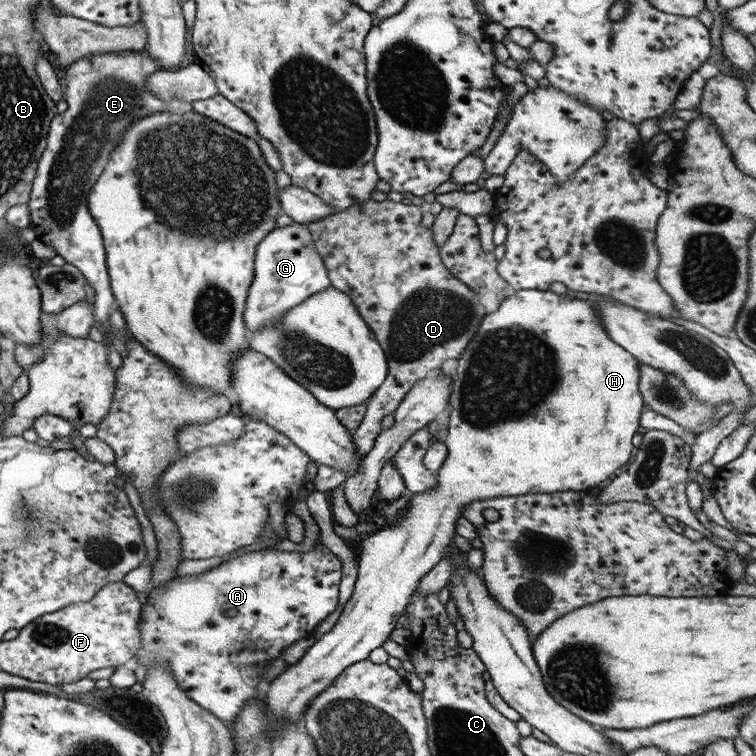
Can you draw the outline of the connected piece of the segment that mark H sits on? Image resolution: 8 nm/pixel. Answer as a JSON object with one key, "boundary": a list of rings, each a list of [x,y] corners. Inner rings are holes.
{"boundary":[[[516,290],[515,294],[505,297],[499,303],[499,307],[494,312],[483,315],[482,322],[477,325],[477,331],[473,335],[473,339],[467,343],[467,347],[460,353],[457,359],[457,368],[455,368],[455,377],[451,380],[451,394],[448,397],[448,403],[451,407],[449,410],[449,422],[447,425],[447,435],[443,444],[446,448],[445,460],[436,472],[436,488],[427,490],[427,492],[413,493],[411,500],[407,502],[405,514],[401,518],[397,518],[393,524],[385,524],[381,529],[375,531],[372,535],[361,539],[358,543],[357,555],[357,576],[354,582],[354,587],[349,597],[349,600],[343,605],[343,610],[337,622],[333,627],[325,632],[315,643],[305,649],[305,653],[301,655],[297,662],[290,664],[287,669],[283,669],[277,677],[270,680],[262,688],[261,695],[263,696],[263,708],[265,708],[265,718],[267,718],[267,734],[269,738],[279,732],[285,722],[287,724],[297,724],[301,720],[307,704],[321,692],[327,688],[337,675],[341,674],[347,666],[351,666],[353,662],[365,660],[369,656],[371,650],[381,647],[381,644],[387,640],[391,631],[395,628],[396,621],[404,614],[405,608],[408,606],[412,594],[417,588],[419,579],[443,557],[447,547],[452,544],[453,535],[455,534],[455,522],[461,518],[461,507],[465,503],[477,501],[481,499],[489,499],[502,496],[519,496],[523,494],[551,494],[551,492],[563,491],[594,491],[599,488],[607,478],[610,478],[619,466],[623,466],[625,462],[631,460],[635,448],[631,444],[633,434],[639,428],[638,419],[642,414],[644,407],[642,404],[641,394],[638,387],[638,364],[635,358],[622,350],[618,344],[613,343],[605,334],[605,330],[601,330],[599,324],[599,316],[595,312],[593,302],[587,300],[579,300],[564,294],[555,294],[549,290]]]}

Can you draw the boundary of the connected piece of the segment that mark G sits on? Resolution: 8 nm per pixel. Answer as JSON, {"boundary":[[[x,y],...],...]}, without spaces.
{"boundary":[[[295,222],[283,227],[275,227],[261,238],[254,252],[253,278],[247,290],[242,314],[246,334],[259,327],[279,323],[285,311],[329,285],[323,259],[315,251],[310,230],[303,223]]]}

